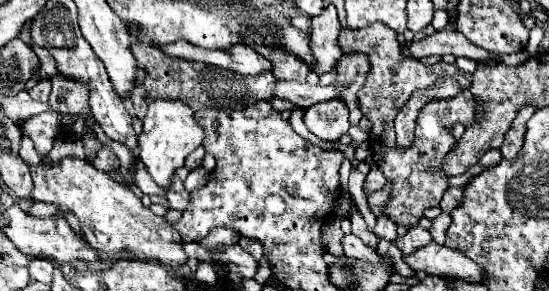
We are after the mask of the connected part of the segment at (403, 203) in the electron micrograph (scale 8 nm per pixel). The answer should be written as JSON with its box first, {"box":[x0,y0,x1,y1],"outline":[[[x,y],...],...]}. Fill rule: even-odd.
{"box":[340,23,476,229],"outline":[[[374,23],[366,29],[348,31],[342,29],[340,47],[344,53],[348,51],[362,51],[370,57],[370,71],[368,79],[358,91],[358,105],[360,111],[370,119],[372,131],[370,131],[370,147],[376,165],[380,171],[394,181],[392,189],[392,201],[384,209],[394,223],[406,225],[408,229],[418,225],[418,219],[424,215],[424,209],[438,207],[444,191],[448,189],[448,177],[440,175],[440,163],[444,161],[444,155],[454,147],[454,137],[450,133],[454,123],[472,125],[476,123],[476,97],[470,91],[472,75],[462,73],[456,65],[448,65],[444,61],[436,65],[424,65],[416,59],[404,59],[400,55],[400,43],[397,33],[384,23]],[[444,79],[454,79],[460,85],[460,93],[448,101],[430,101],[420,109],[420,115],[416,119],[416,137],[410,147],[400,147],[396,143],[394,135],[394,119],[398,111],[406,105],[406,101],[414,95],[414,91],[424,91],[424,87],[434,87],[436,83]]]}

